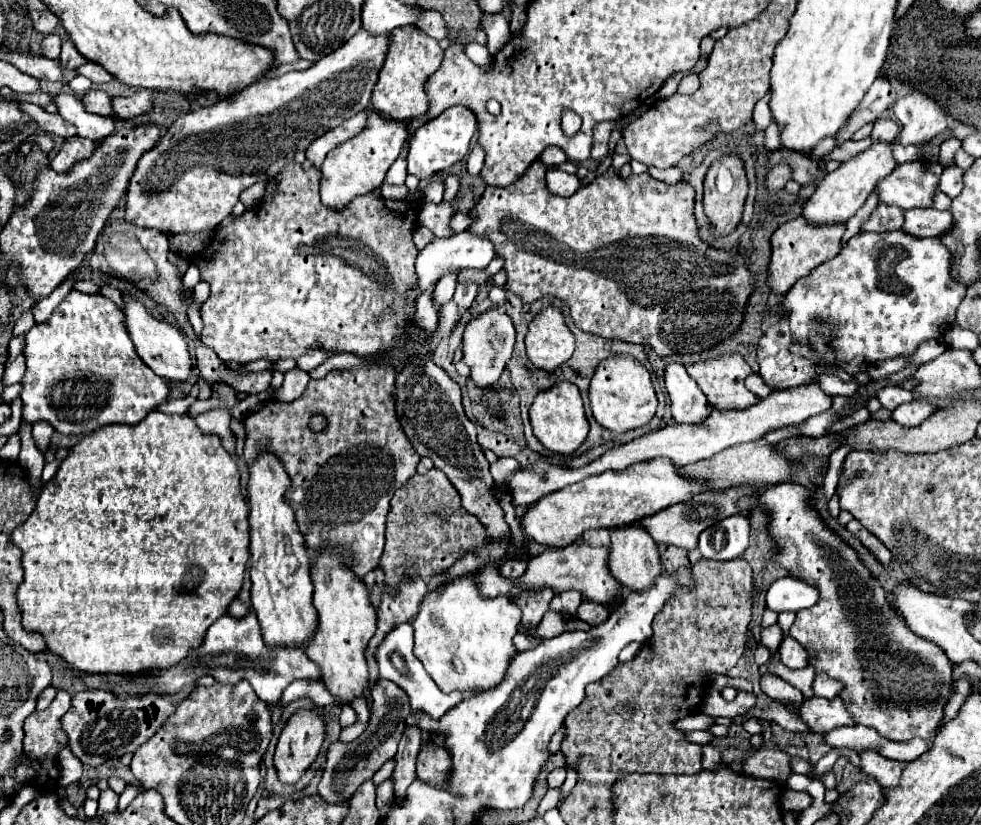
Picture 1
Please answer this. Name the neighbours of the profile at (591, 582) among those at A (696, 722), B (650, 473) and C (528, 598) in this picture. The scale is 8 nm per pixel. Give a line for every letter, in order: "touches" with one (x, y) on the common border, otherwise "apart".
A: apart
B: touches (561, 547)
C: touches (542, 589)

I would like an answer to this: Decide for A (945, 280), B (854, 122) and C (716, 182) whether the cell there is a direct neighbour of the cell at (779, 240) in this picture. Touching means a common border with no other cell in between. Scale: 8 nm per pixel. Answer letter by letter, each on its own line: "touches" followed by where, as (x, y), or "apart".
A: touches (813, 269)
B: apart
C: apart

